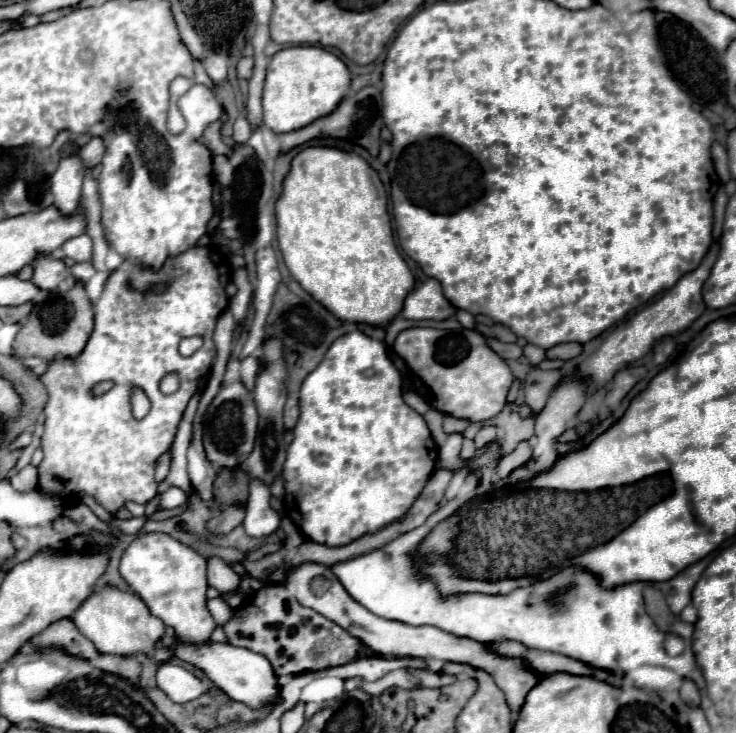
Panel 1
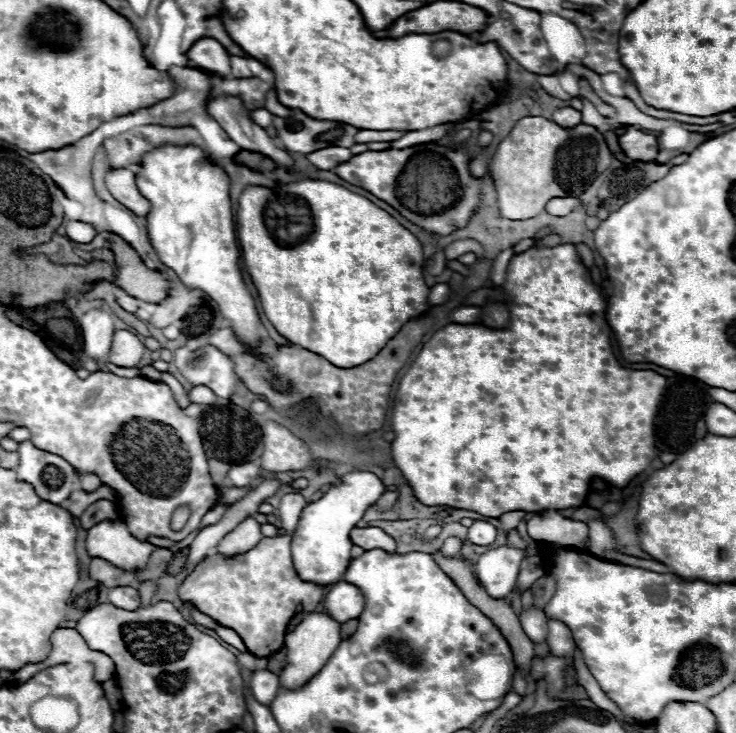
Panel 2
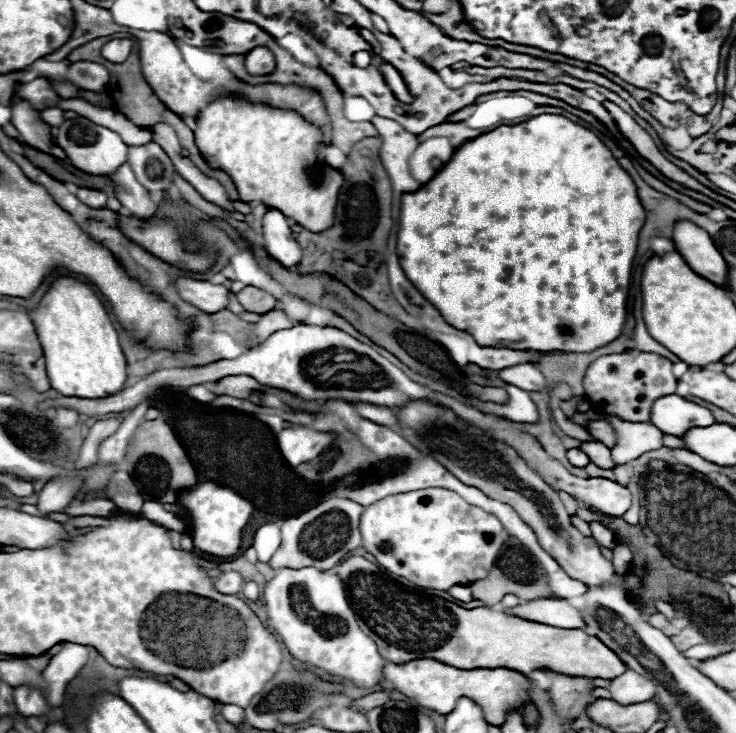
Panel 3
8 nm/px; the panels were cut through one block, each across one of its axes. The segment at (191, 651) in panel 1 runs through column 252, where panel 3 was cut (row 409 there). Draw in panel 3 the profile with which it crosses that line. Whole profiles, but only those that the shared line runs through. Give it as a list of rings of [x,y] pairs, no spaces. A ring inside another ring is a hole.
[[[670,394],[658,398],[652,404],[650,422],[658,426],[664,434],[682,438],[690,428],[706,428],[716,424],[716,418],[708,408],[688,402],[682,396]]]

